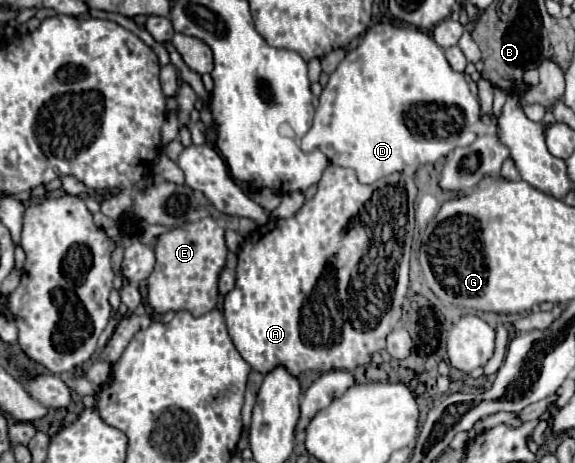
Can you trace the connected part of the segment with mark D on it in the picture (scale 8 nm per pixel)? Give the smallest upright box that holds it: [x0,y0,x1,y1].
[303,24,481,184]

